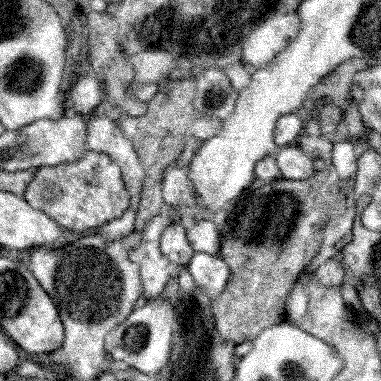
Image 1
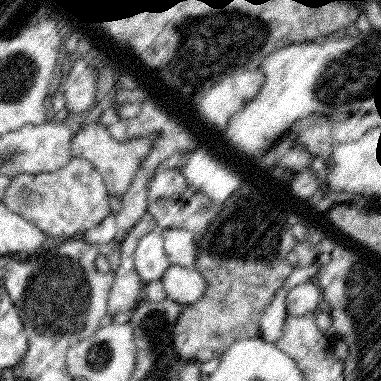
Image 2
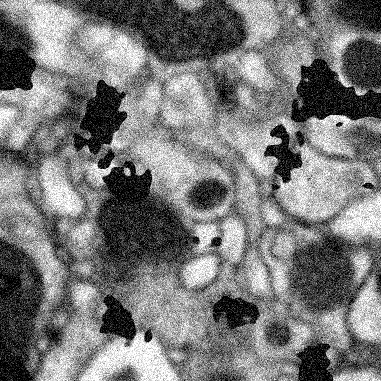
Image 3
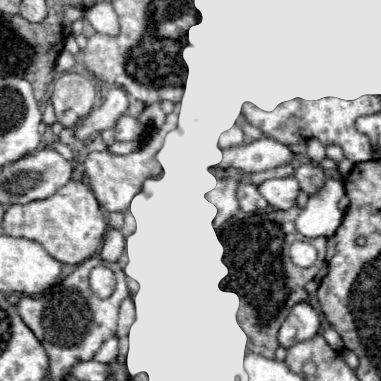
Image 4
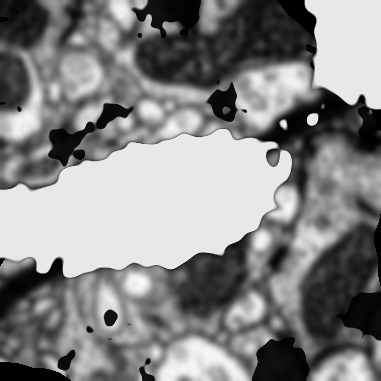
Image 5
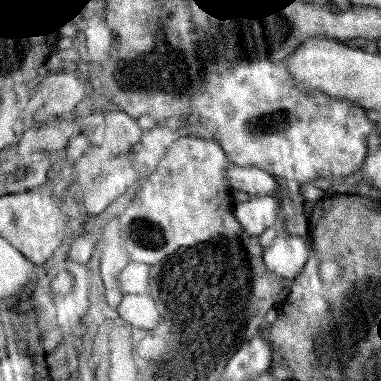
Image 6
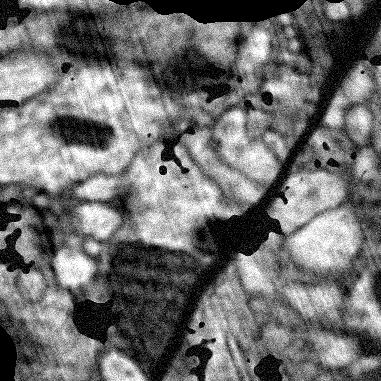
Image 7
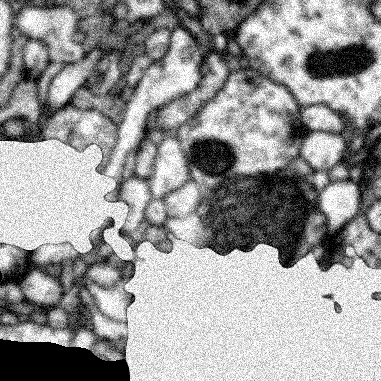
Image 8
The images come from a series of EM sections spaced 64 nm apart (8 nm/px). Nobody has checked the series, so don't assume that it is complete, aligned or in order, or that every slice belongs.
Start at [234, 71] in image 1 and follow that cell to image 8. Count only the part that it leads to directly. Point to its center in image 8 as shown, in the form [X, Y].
[252, 128]

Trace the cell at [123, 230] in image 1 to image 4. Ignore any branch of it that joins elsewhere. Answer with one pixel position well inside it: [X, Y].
[113, 242]

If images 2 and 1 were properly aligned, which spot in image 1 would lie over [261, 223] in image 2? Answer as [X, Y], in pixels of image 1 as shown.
[276, 213]

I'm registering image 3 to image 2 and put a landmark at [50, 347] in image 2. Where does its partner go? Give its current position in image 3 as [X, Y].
[324, 324]

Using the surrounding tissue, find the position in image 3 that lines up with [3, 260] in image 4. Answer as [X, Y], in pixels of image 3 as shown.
[380, 214]

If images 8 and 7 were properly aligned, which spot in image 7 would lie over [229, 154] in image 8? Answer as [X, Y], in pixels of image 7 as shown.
[190, 231]

